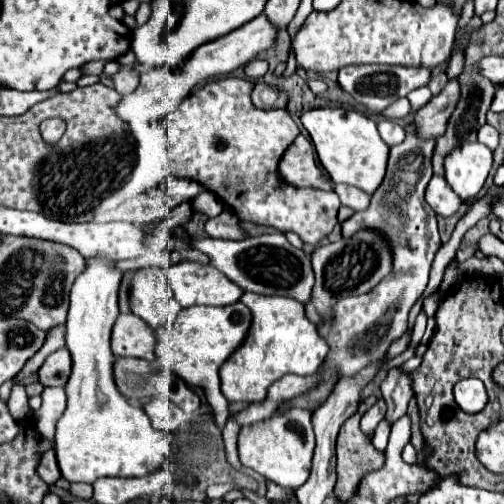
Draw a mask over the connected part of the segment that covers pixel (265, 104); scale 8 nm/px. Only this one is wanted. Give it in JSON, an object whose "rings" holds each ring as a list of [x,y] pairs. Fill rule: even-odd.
{"rings":[[[258,81],[256,89],[252,91],[252,101],[260,109],[280,109],[280,107],[288,107],[288,93],[274,85]]]}

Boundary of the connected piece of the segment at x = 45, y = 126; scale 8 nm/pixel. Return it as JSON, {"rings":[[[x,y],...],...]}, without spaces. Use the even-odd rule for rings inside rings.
{"rings":[[[46,119],[40,125],[42,137],[44,137],[44,141],[48,141],[48,145],[52,145],[52,143],[56,145],[60,141],[60,137],[64,135],[64,129],[66,129],[66,125],[60,119]]]}

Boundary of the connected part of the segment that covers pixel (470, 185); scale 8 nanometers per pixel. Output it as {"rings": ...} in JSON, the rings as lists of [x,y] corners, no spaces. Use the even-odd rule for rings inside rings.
{"rings":[[[482,143],[460,145],[446,161],[446,181],[466,201],[478,195],[492,169],[492,151]]]}

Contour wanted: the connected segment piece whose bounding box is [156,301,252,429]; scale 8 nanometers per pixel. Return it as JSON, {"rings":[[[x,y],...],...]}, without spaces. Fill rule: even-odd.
{"rings":[[[242,303],[226,305],[226,307],[204,307],[194,305],[192,309],[182,309],[178,319],[174,321],[174,337],[168,341],[166,327],[158,329],[158,345],[156,345],[156,357],[160,365],[166,371],[176,373],[182,377],[188,385],[202,387],[208,403],[214,409],[214,421],[220,429],[224,429],[228,421],[228,401],[224,399],[220,391],[220,377],[218,369],[222,363],[244,343],[248,331],[252,325],[252,311]]]}

